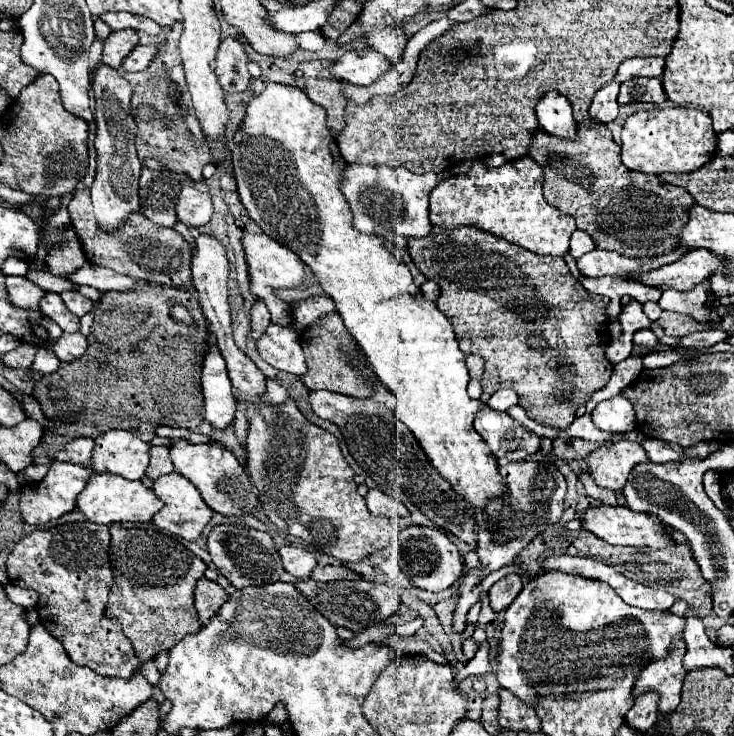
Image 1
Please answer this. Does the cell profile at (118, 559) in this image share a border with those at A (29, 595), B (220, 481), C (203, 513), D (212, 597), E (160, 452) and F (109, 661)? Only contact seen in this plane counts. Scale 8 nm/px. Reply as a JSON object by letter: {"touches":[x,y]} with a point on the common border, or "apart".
{"A":"apart","B":"apart","C":{"touches":[169,533]},"D":{"touches":[194,601]},"E":"apart","F":{"touches":[108,597]}}

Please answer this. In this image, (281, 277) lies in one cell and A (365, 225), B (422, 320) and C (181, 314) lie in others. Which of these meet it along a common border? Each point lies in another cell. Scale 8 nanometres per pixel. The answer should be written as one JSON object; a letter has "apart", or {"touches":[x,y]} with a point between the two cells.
{"A":"apart","B":{"touches":[286,246]},"C":"apart"}

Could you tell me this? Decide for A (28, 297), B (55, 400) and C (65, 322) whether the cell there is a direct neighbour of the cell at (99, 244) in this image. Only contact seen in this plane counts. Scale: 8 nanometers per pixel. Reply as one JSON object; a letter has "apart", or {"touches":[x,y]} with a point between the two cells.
{"A":"apart","B":{"touches":[163,285]},"C":"apart"}

